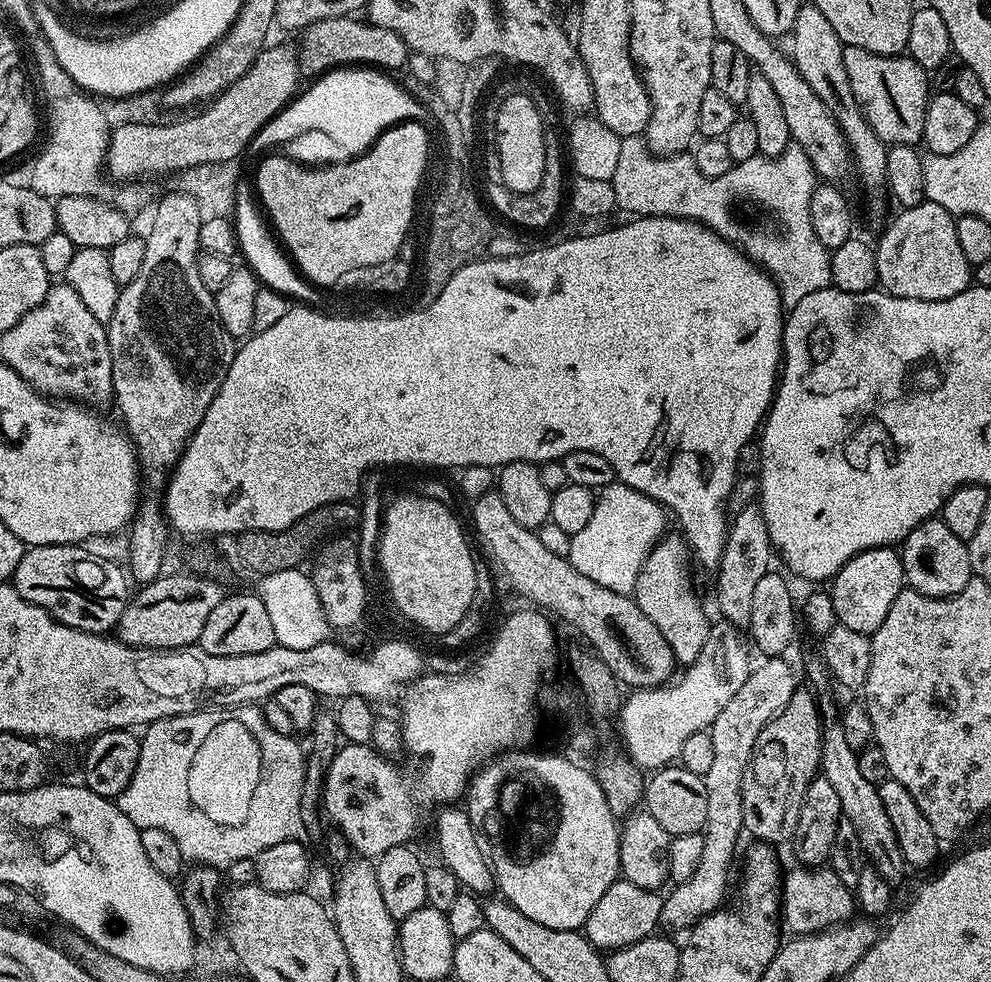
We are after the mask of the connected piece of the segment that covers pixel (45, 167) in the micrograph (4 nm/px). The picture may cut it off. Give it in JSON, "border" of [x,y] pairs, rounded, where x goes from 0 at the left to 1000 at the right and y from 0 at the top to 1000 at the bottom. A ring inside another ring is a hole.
{"border":[[[87,96],[83,102],[61,102],[57,106],[57,118],[52,118],[52,147],[46,152],[39,152],[38,158],[31,164],[32,184],[30,190],[42,200],[60,202],[62,200],[97,200],[101,191],[101,175],[106,174],[109,145],[111,142],[111,125],[105,114],[97,106],[92,97]]]}

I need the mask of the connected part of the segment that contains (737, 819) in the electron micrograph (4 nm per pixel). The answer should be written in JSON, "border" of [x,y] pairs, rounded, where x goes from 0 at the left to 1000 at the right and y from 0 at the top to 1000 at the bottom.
{"border":[[[791,670],[768,671],[753,690],[753,696],[746,701],[745,707],[741,707],[741,711],[737,711],[736,717],[729,722],[729,727],[720,731],[716,742],[720,752],[720,772],[716,775],[716,784],[712,784],[710,789],[712,837],[708,848],[708,875],[692,898],[681,901],[677,905],[679,908],[669,913],[665,938],[669,943],[690,947],[728,924],[727,914],[735,900],[735,882],[743,870],[743,858],[751,847],[749,796],[761,756],[805,703],[803,688],[793,673]]]}

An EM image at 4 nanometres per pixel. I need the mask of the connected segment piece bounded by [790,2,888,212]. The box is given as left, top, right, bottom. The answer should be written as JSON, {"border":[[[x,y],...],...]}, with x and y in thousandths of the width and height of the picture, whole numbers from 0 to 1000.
{"border":[[[817,2],[808,3],[805,10],[805,18],[801,18],[801,26],[797,34],[799,41],[799,53],[797,49],[797,60],[803,66],[803,70],[813,79],[817,92],[829,100],[836,114],[844,121],[844,126],[850,132],[850,136],[856,146],[858,156],[858,167],[862,172],[862,179],[868,182],[868,187],[880,201],[876,208],[882,215],[888,216],[892,212],[894,200],[894,157],[896,151],[892,144],[882,136],[882,132],[874,124],[874,120],[868,115],[864,107],[862,96],[858,92],[858,79],[854,75],[852,66],[852,51],[854,46],[842,35],[842,26],[834,22],[829,10]]]}

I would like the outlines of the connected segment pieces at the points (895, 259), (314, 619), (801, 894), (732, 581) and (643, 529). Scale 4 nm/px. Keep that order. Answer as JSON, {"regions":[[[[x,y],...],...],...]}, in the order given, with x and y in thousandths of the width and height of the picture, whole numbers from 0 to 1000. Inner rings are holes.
{"regions":[[[[932,204],[921,212],[908,212],[900,229],[883,249],[886,289],[906,303],[950,305],[971,299],[983,285],[983,277],[968,251],[966,221],[951,210]]],[[[303,578],[277,581],[276,585],[262,587],[257,606],[265,613],[276,637],[276,650],[284,660],[293,662],[313,662],[313,658],[330,656],[336,651],[337,641],[324,620],[320,601],[314,586]]],[[[802,882],[789,892],[789,937],[799,951],[827,949],[862,933],[861,905],[850,902],[836,882]],[[861,925],[861,929],[860,929]]],[[[756,511],[738,526],[730,566],[723,579],[723,615],[730,630],[744,637],[755,636],[762,595],[778,579],[778,566],[781,566],[781,559],[771,524],[766,514]]],[[[625,491],[614,493],[604,498],[595,532],[591,532],[591,537],[583,540],[583,544],[572,551],[571,567],[579,580],[591,586],[596,592],[603,593],[604,597],[637,604],[652,568],[658,565],[669,547],[666,545],[670,542],[670,525],[672,526],[670,514],[660,507]]]]}

